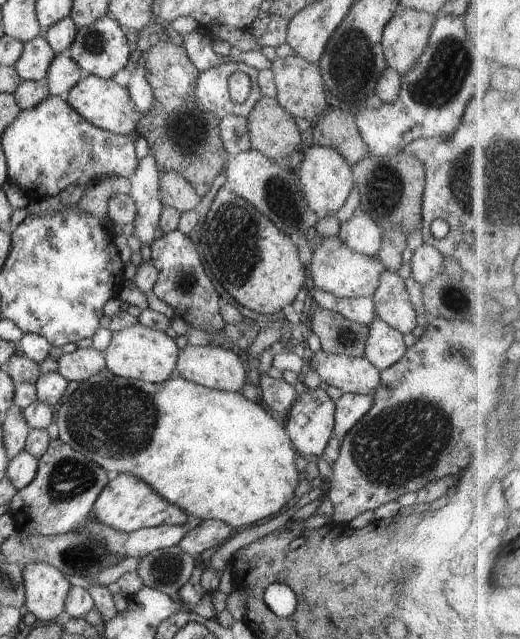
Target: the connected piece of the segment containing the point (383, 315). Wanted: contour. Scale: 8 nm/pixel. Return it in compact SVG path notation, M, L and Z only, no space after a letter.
M384 270L372 296L376 318L402 334L411 333L417 326L417 313L404 282L395 271Z

